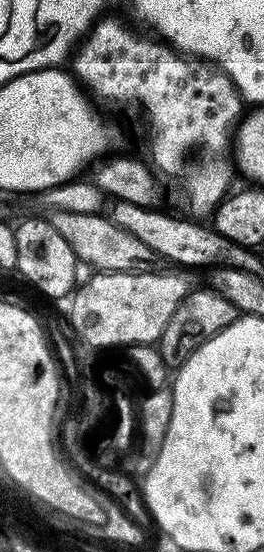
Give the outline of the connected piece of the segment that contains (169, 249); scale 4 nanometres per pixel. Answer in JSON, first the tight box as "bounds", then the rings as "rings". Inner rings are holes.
{"bounds":[107,200,223,266],"rings":[[[116,200],[113,205],[113,210],[110,211],[109,209],[107,213],[109,220],[114,221],[119,227],[123,227],[123,231],[135,235],[135,239],[139,239],[147,247],[151,247],[151,251],[155,251],[158,258],[164,259],[166,257],[167,260],[174,261],[177,264],[174,266],[201,265],[204,261],[214,260],[216,262],[220,258],[223,251],[223,238],[216,228],[200,229],[197,226],[200,224],[194,223],[192,220],[180,221],[177,217],[156,213],[156,208],[136,206],[135,203],[131,202]],[[201,241],[205,244],[202,249]]]}

